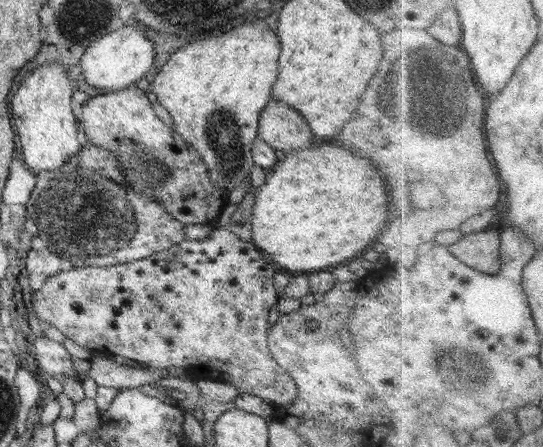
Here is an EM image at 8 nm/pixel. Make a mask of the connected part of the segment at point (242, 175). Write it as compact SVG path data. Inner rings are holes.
M244 23L229 31L211 33L208 37L196 39L170 55L170 59L155 76L153 91L158 102L164 106L174 119L175 132L182 136L182 141L190 144L210 170L210 180L216 184L226 197L235 187L242 185L249 178L254 167L251 148L259 137L258 121L260 113L272 96L274 82L279 71L278 55L280 41L278 35L268 27L256 27L258 23Z

